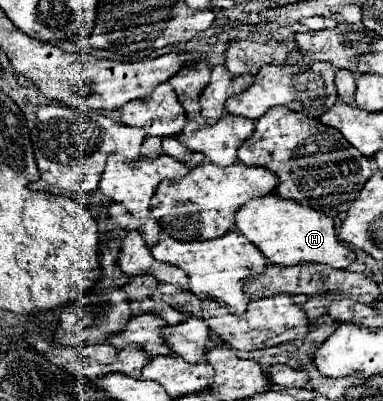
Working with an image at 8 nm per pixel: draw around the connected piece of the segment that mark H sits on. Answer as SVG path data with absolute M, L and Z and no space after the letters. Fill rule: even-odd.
M275 194L255 198L243 208L239 208L235 220L237 220L237 230L245 234L245 238L253 242L265 254L265 258L271 260L271 264L297 266L305 262L317 262L345 270L349 268L349 264L355 262L353 250L349 250L345 244L337 240L333 218L309 206L301 206L293 200L283 200Z

